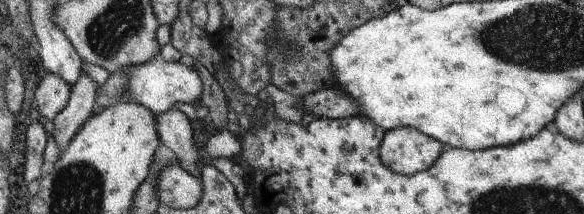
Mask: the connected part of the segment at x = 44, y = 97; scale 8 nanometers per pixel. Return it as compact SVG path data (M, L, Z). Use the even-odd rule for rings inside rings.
M47 72L35 91L37 111L43 120L55 120L65 109L71 96L72 87L59 75Z

